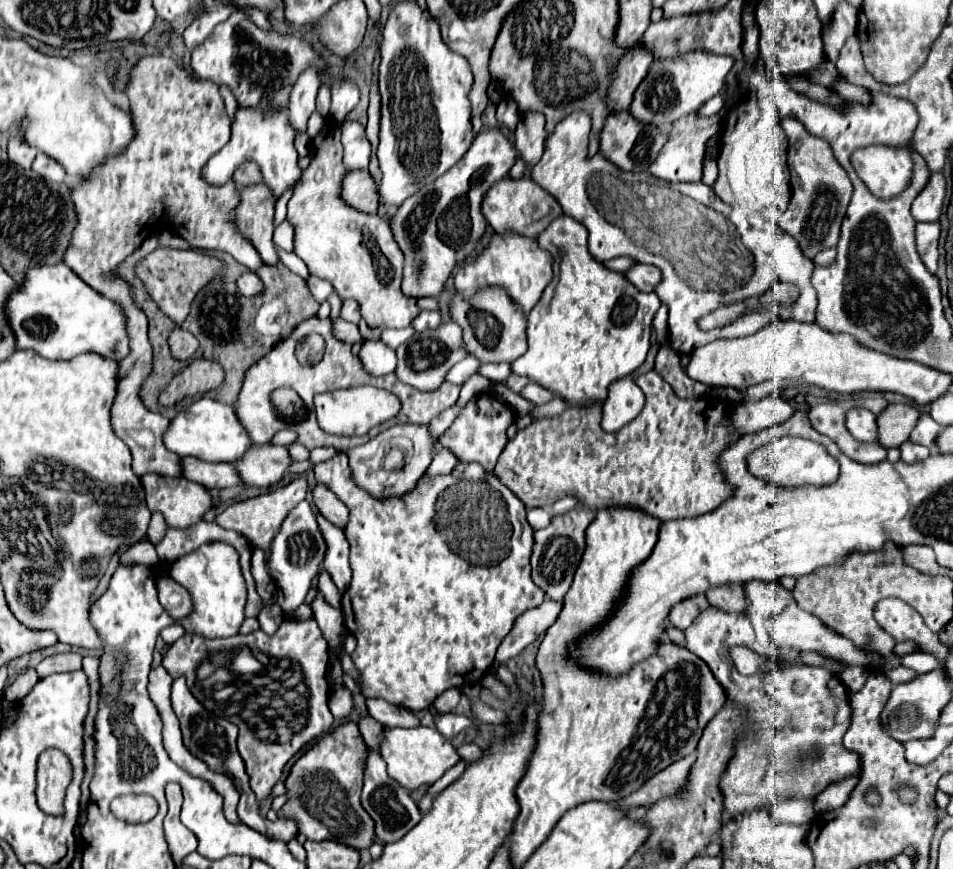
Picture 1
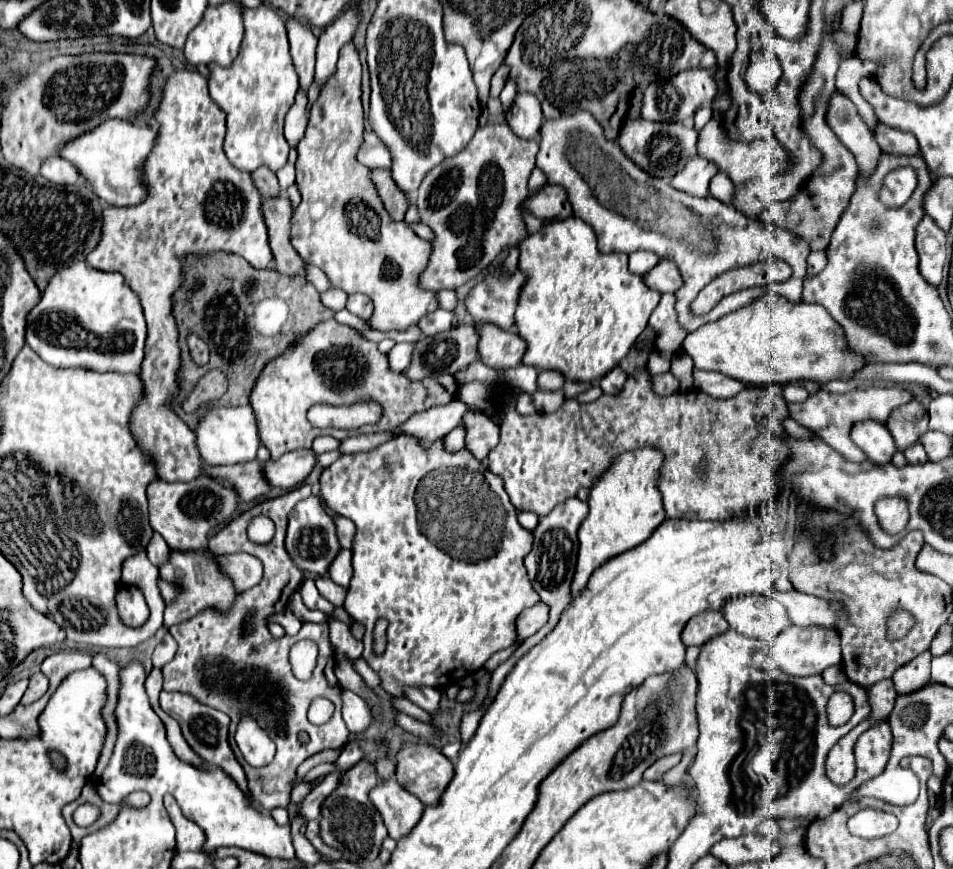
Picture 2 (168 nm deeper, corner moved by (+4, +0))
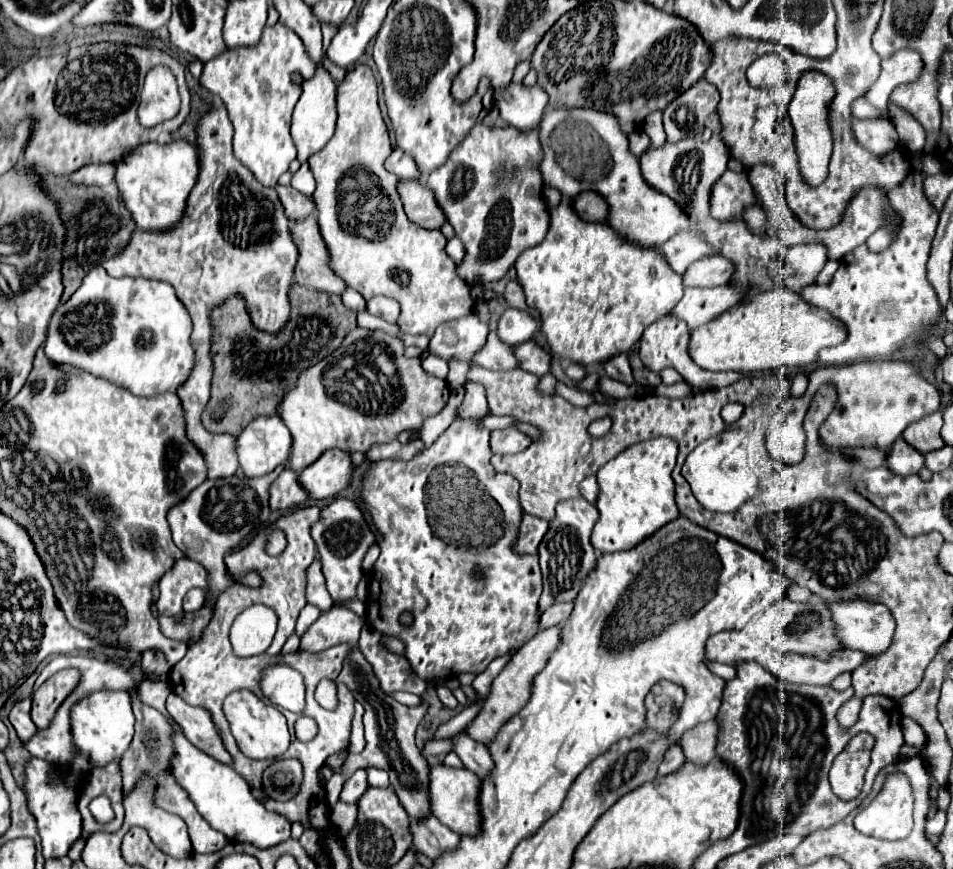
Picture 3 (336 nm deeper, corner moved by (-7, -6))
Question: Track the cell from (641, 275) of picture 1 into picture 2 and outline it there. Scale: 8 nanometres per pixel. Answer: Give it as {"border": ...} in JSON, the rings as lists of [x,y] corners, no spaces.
{"border":[[[661,260],[655,266],[655,270],[649,270],[649,274],[643,274],[643,280],[651,290],[657,290],[661,294],[675,292],[683,282],[677,266],[671,260]]]}

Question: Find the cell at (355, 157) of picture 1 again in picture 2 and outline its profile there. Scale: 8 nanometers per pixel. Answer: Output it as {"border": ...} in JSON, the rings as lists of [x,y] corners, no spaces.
{"border":[[[369,128],[363,134],[363,144],[361,144],[361,150],[357,152],[357,160],[367,168],[389,168],[391,166],[389,150]]]}

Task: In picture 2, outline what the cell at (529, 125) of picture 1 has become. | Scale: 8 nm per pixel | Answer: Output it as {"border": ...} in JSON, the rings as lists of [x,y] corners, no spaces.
{"border":[[[517,94],[513,106],[505,112],[505,118],[511,130],[525,140],[533,140],[539,136],[543,114],[537,98],[533,94]]]}

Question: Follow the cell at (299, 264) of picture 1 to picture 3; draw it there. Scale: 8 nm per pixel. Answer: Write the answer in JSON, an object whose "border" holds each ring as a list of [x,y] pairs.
{"border":[[[348,288],[340,298],[342,298],[344,306],[350,308],[350,310],[356,310],[356,312],[364,312],[366,310],[366,300],[352,288]]]}

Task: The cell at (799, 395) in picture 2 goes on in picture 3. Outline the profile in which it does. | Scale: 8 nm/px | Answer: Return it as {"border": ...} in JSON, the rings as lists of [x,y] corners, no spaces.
{"border":[[[796,374],[794,380],[792,380],[792,394],[790,396],[794,396],[794,398],[802,396],[806,386],[808,386],[808,376],[806,374]]]}

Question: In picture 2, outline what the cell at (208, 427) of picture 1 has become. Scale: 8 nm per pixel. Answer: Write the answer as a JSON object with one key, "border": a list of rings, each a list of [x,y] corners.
{"border":[[[239,406],[239,408],[207,408],[205,414],[199,418],[197,428],[195,428],[195,442],[197,450],[201,452],[201,458],[207,464],[213,466],[223,466],[223,464],[239,464],[239,462],[249,462],[255,460],[257,448],[261,446],[259,436],[257,436],[257,426],[255,426],[255,416],[249,406]]]}

